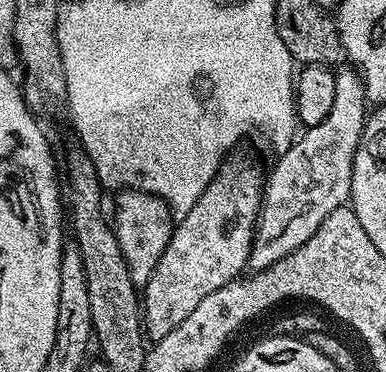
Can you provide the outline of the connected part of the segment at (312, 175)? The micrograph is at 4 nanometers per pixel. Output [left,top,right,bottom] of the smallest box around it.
[251,67,368,269]

